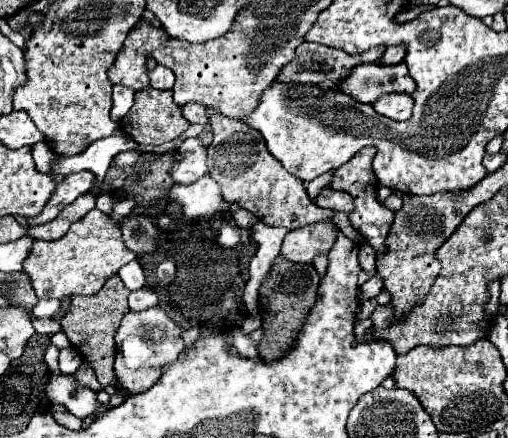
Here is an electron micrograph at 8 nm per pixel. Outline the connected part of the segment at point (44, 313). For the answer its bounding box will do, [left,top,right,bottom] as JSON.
[32,300,60,318]

